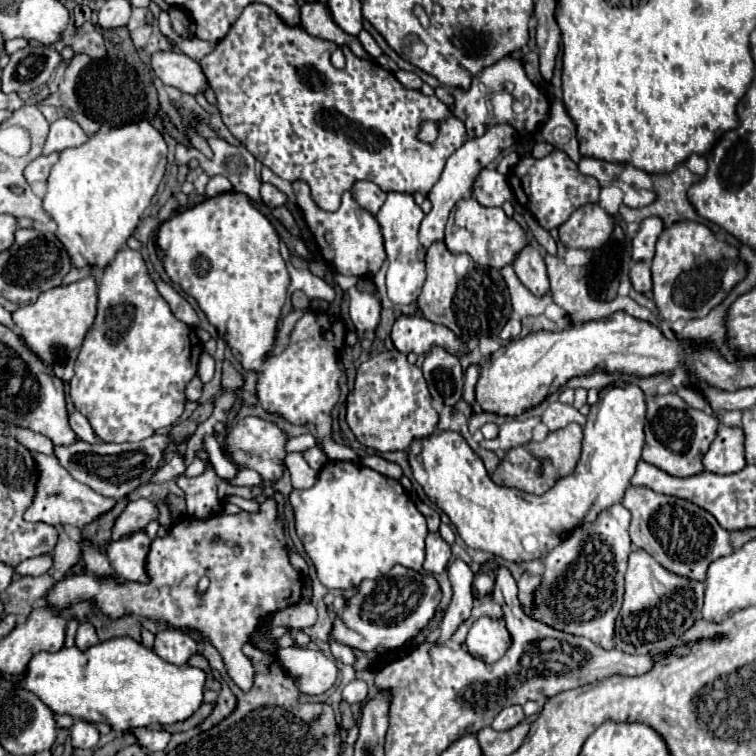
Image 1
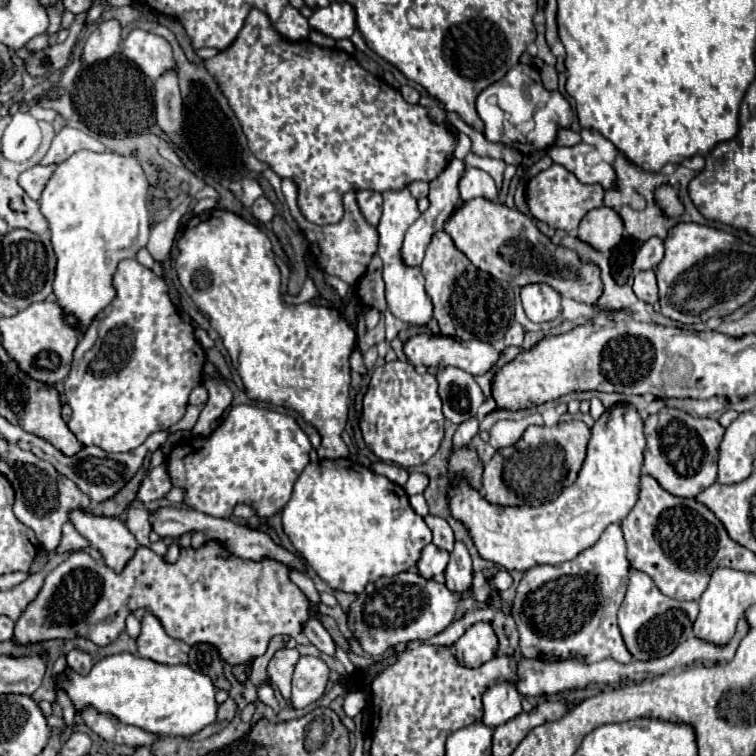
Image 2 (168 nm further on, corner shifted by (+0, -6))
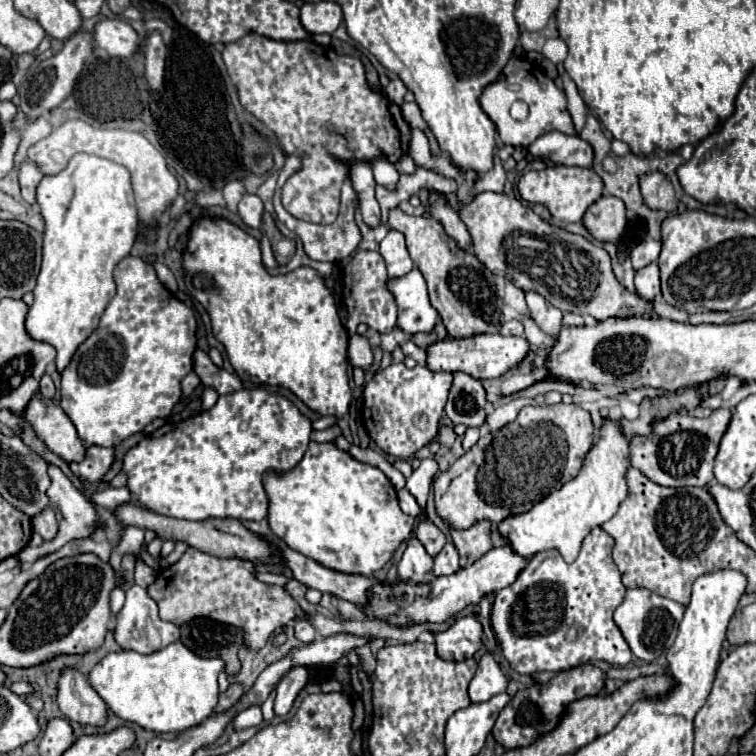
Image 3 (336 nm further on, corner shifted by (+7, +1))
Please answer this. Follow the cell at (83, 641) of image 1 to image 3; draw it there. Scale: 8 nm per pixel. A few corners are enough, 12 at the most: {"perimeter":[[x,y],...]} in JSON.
{"perimeter":[[61,669],[57,701],[69,721],[107,723],[105,701],[87,677]]}

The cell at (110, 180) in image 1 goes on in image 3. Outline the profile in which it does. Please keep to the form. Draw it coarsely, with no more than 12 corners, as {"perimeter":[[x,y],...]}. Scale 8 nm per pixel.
{"perimeter":[[77,153],[37,185],[25,327],[63,371],[139,227],[129,171]]}

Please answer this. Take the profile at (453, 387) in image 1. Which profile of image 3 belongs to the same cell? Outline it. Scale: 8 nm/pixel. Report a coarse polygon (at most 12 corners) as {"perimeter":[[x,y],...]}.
{"perimeter":[[453,373],[445,403],[457,425],[485,423],[485,389],[467,373]]}

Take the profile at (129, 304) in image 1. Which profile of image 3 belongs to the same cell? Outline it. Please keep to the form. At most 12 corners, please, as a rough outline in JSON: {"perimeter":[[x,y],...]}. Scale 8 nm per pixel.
{"perimeter":[[127,255],[61,373],[85,447],[165,419],[197,321]]}

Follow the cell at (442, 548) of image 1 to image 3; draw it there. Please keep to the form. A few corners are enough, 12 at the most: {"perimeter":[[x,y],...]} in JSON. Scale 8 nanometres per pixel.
{"perimeter":[[409,537],[397,577],[413,583],[429,579],[433,557],[417,537]]}

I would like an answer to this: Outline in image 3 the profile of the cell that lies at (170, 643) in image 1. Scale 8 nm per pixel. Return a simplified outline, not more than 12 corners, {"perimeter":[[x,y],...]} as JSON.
{"perimeter":[[145,587],[127,589],[115,641],[137,653],[179,641]]}

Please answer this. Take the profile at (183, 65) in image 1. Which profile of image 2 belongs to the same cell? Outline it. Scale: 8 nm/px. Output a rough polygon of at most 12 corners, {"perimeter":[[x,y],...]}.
{"perimeter":[[132,30],[120,54],[152,80],[176,68],[170,44]]}

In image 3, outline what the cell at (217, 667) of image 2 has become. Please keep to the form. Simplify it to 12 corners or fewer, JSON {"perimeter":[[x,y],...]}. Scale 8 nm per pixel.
{"perimeter":[[211,619],[181,625],[181,643],[199,657],[241,669],[243,633]]}

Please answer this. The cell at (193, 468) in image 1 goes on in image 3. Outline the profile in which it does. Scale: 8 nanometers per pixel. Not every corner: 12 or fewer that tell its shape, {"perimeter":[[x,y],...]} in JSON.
{"perimeter":[[127,527],[119,549],[139,557],[145,537],[143,529]]}

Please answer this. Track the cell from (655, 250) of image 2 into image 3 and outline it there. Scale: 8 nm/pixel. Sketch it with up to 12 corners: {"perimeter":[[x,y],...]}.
{"perimeter":[[645,237],[633,251],[633,269],[655,263],[661,243]]}

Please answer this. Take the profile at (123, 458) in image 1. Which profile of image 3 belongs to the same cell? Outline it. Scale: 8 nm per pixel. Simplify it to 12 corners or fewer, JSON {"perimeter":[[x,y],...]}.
{"perimeter":[[91,445],[69,463],[79,481],[97,485],[115,461],[115,449]]}

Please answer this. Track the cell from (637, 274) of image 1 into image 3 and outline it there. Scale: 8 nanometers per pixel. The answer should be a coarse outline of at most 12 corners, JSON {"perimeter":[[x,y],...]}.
{"perimeter":[[655,263],[635,271],[639,297],[661,293]]}

